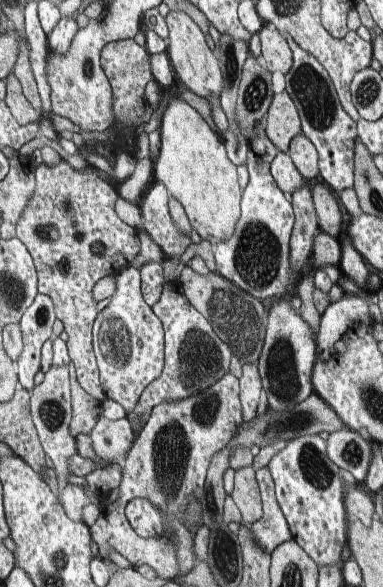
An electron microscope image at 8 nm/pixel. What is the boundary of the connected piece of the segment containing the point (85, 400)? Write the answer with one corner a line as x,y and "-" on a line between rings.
74,371
70,373
70,385
73,409
72,421
69,425
70,435
72,437
76,437
80,433
90,435
92,428
98,423
98,419
104,415
104,409
101,407
102,402
94,399
92,395
88,395
82,389

